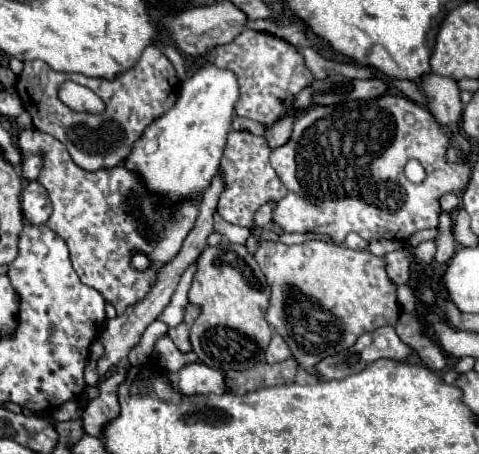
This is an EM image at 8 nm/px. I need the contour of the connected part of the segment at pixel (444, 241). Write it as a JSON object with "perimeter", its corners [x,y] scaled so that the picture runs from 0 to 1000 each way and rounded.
{"perimeter":[[[921,469],[916,474],[916,496],[912,496],[912,522],[904,526],[912,540],[912,557],[908,557],[908,575],[912,579],[933,579],[946,557],[950,557],[950,522],[946,522],[946,487],[937,469]]]}

